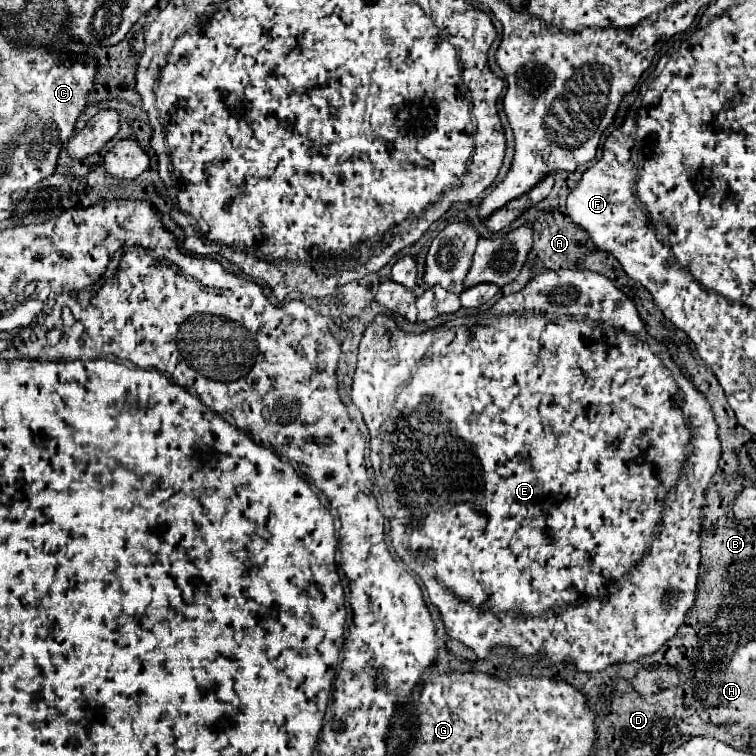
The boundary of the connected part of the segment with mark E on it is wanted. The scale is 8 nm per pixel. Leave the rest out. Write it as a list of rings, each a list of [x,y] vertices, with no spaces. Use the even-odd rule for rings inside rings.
[[[544,271],[544,273],[536,275],[534,279],[530,279],[528,285],[526,285],[522,291],[502,297],[502,299],[492,307],[492,315],[500,315],[500,317],[490,319],[488,325],[470,325],[470,327],[460,325],[460,327],[456,327],[456,325],[448,325],[448,323],[446,323],[446,325],[442,325],[442,327],[436,327],[436,329],[430,329],[430,331],[418,333],[418,335],[414,335],[414,333],[404,333],[404,331],[400,331],[400,329],[396,329],[396,327],[394,327],[394,321],[392,321],[390,317],[382,317],[382,315],[380,315],[380,317],[376,317],[376,321],[366,329],[366,333],[364,333],[364,337],[362,337],[360,351],[358,351],[358,369],[356,369],[354,385],[352,385],[352,405],[348,406],[348,414],[358,425],[360,432],[363,433],[366,440],[364,463],[366,463],[366,470],[370,481],[372,481],[372,494],[376,497],[377,507],[382,511],[382,515],[384,515],[384,519],[386,519],[386,523],[384,523],[384,527],[386,527],[384,539],[389,539],[384,540],[386,541],[386,547],[388,547],[392,558],[396,561],[403,562],[406,569],[410,571],[410,575],[414,577],[414,581],[418,583],[422,591],[425,603],[436,605],[435,607],[440,609],[442,621],[444,621],[444,627],[446,627],[446,633],[448,633],[452,639],[458,639],[458,641],[462,641],[464,645],[468,645],[470,649],[474,649],[474,653],[476,653],[480,659],[486,659],[490,647],[494,647],[494,645],[510,645],[510,647],[514,647],[520,655],[526,655],[526,657],[532,657],[534,653],[544,651],[546,659],[544,659],[542,667],[552,665],[552,663],[560,663],[560,661],[572,661],[572,663],[576,663],[578,671],[602,671],[602,669],[606,669],[606,667],[612,665],[612,663],[636,661],[636,659],[642,657],[642,655],[652,655],[652,653],[658,651],[668,639],[674,637],[676,629],[682,625],[682,621],[684,621],[684,617],[686,617],[686,611],[692,607],[694,595],[696,595],[696,579],[698,579],[698,569],[700,569],[700,541],[702,541],[702,533],[700,533],[700,529],[702,529],[702,517],[700,517],[700,511],[702,511],[702,507],[704,507],[704,491],[706,491],[706,487],[708,487],[712,475],[716,473],[718,461],[720,461],[718,425],[716,425],[716,421],[714,421],[712,407],[708,405],[708,401],[704,399],[704,395],[700,395],[700,393],[694,389],[694,385],[692,385],[686,377],[682,377],[680,367],[672,367],[670,371],[668,371],[668,367],[664,369],[664,365],[660,363],[658,355],[654,355],[652,351],[656,351],[656,353],[668,353],[666,347],[664,347],[664,345],[656,345],[656,343],[650,339],[650,335],[648,335],[646,329],[644,329],[642,319],[638,317],[636,305],[634,305],[620,289],[616,289],[614,283],[612,283],[608,277],[604,277],[604,275],[600,275],[600,273],[592,273],[592,271]],[[560,315],[568,315],[568,317],[576,317],[576,319],[586,319],[586,321],[590,321],[592,325],[588,325],[586,321],[562,319]],[[680,391],[684,393],[684,401],[688,401],[688,403],[694,407],[698,419],[692,417],[692,413],[682,413],[684,401],[682,401],[682,393],[680,393]],[[688,441],[690,441],[690,445],[692,445],[692,451],[688,451],[688,463],[684,463],[684,461],[686,461],[684,449],[688,447]],[[662,501],[664,501],[664,525],[660,525]],[[616,577],[622,577],[622,579],[616,581],[616,589],[612,589],[612,593],[608,593],[608,587],[614,583]],[[518,613],[528,613],[528,615],[540,615],[540,613],[542,613],[542,615],[540,615],[540,617],[524,617],[524,619],[522,619],[522,615],[518,615]]]

